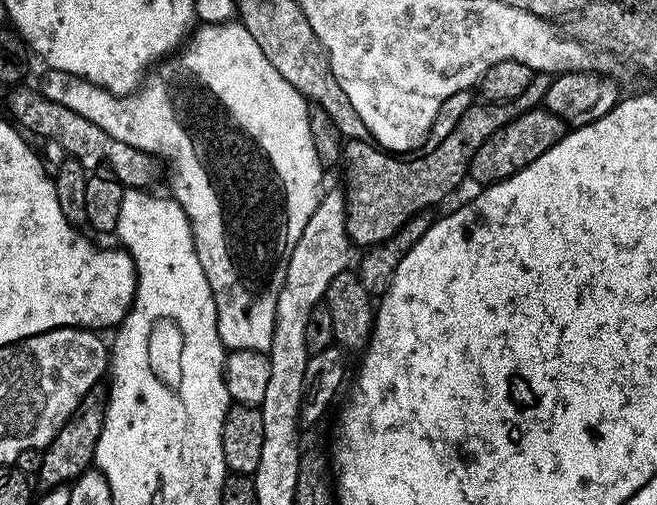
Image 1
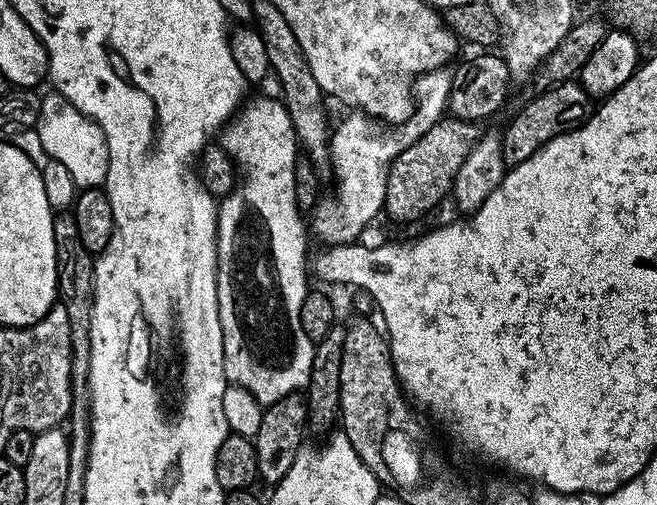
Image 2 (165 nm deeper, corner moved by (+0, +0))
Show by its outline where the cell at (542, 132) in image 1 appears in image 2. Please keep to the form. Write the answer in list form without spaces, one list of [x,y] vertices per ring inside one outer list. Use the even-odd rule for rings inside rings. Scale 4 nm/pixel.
[[[568,80],[565,84],[553,84],[535,93],[537,96],[513,118],[508,129],[502,132],[504,145],[504,163],[511,166],[526,162],[546,142],[558,138],[562,134],[572,132],[587,122],[594,111],[593,97],[576,80]]]

